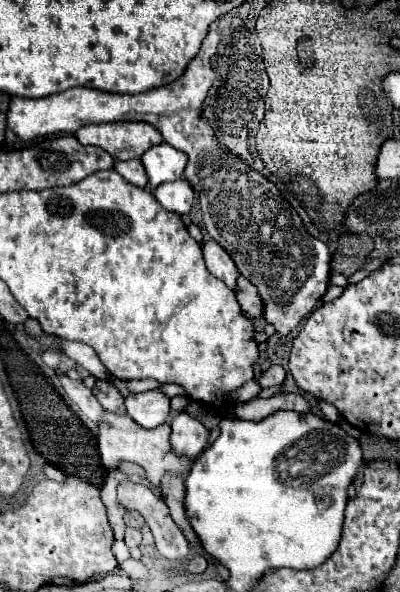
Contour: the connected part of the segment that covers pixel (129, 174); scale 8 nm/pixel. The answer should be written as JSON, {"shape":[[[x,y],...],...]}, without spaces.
{"shape":[[[132,158],[132,160],[126,160],[126,162],[116,162],[114,164],[114,168],[128,180],[128,182],[132,182],[132,184],[136,184],[136,186],[146,186],[146,172],[144,172],[144,166],[142,166],[142,162],[140,160],[136,160],[136,158]]]}

